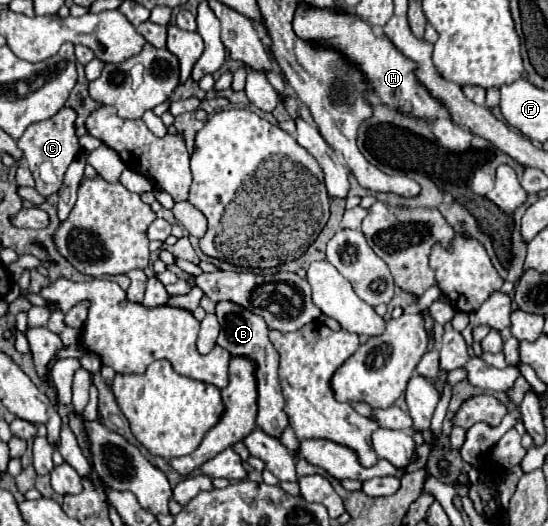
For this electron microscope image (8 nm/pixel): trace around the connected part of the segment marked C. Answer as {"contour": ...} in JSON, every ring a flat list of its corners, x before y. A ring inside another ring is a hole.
{"contour":[[64,107,54,117,30,125,26,129,26,133,18,139,18,147,24,151,24,159,28,161,28,167,34,175,36,191,44,197,58,193,70,161,80,153,76,129,74,129,74,119,76,119,76,113,68,107]]}

